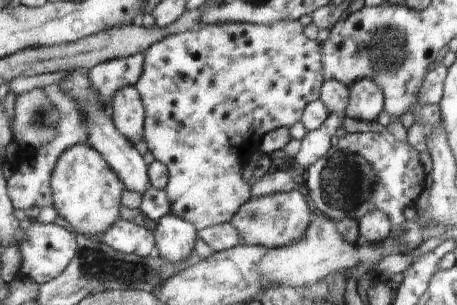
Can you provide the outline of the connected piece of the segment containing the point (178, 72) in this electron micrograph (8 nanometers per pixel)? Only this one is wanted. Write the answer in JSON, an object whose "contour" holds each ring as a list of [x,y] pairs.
{"contour":[[[282,20],[266,26],[266,24],[250,24],[250,22],[238,22],[230,24],[210,24],[203,26],[200,30],[183,32],[182,34],[167,36],[164,40],[157,42],[146,53],[146,70],[136,88],[144,97],[144,104],[147,104],[147,127],[145,128],[145,141],[149,151],[155,156],[156,161],[164,162],[170,168],[170,182],[166,188],[170,200],[172,200],[172,214],[192,221],[199,228],[200,232],[208,227],[216,227],[219,224],[230,223],[239,212],[239,208],[250,200],[250,186],[240,178],[242,166],[230,164],[230,146],[238,144],[238,148],[244,146],[256,146],[260,144],[262,136],[276,128],[290,128],[296,122],[300,122],[303,111],[308,103],[318,100],[320,90],[325,77],[323,76],[322,48],[316,41],[304,34],[304,27],[300,21]]]}

